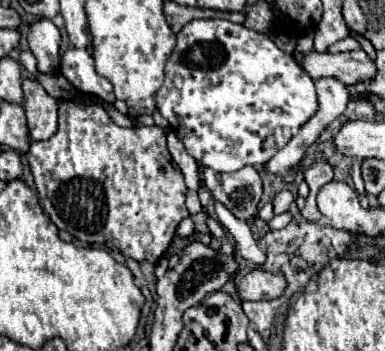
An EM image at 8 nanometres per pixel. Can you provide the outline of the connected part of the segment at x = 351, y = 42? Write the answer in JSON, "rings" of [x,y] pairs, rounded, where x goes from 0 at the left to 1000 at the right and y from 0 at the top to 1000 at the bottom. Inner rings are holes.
{"rings":[[[912,100],[896,105],[896,111],[886,111],[886,117],[875,117],[870,128],[855,134],[860,151],[881,151],[881,145],[927,145],[927,140],[938,140],[938,128],[932,128]]]}

